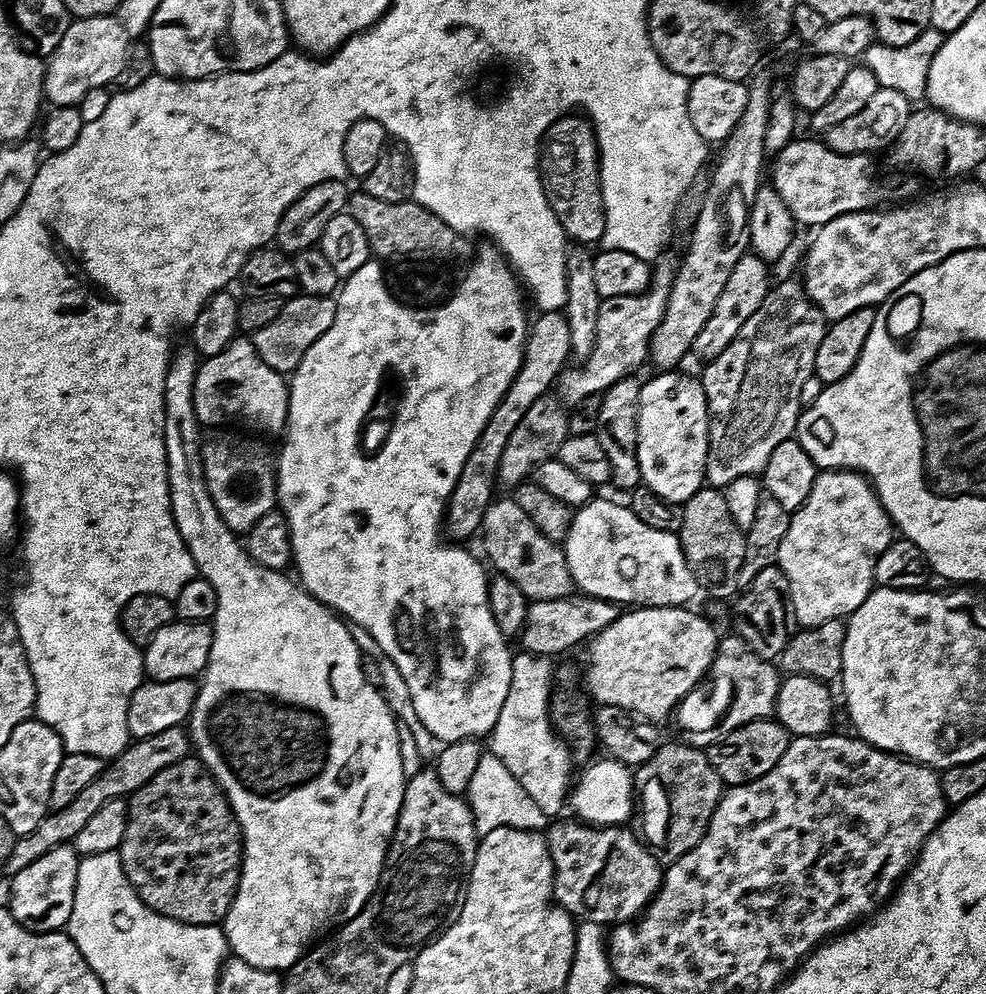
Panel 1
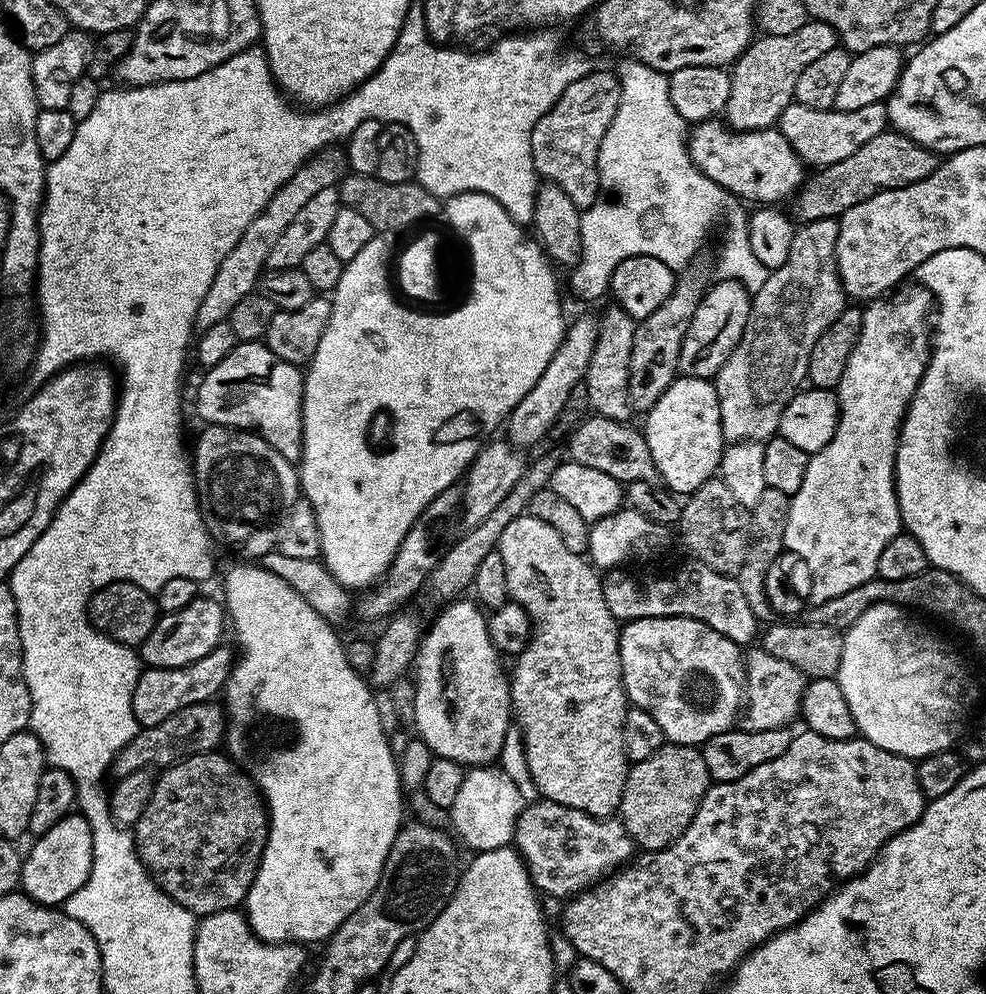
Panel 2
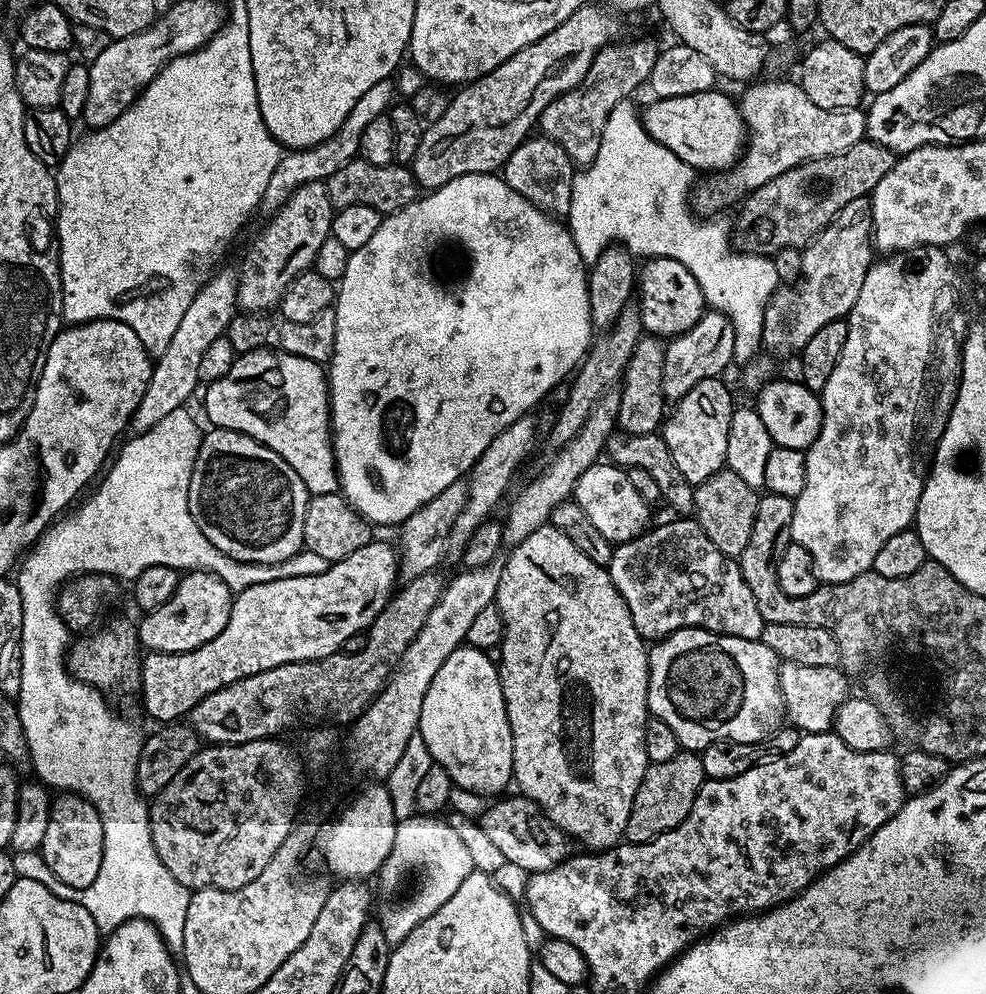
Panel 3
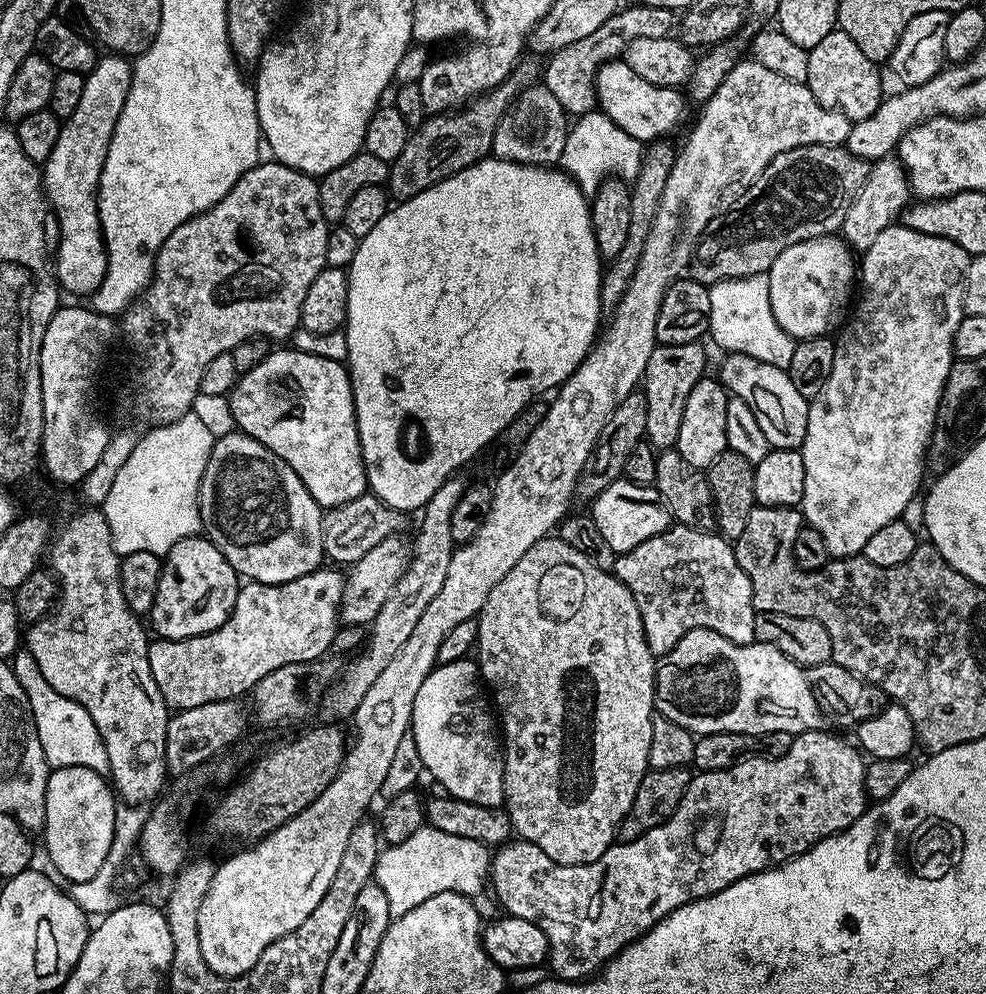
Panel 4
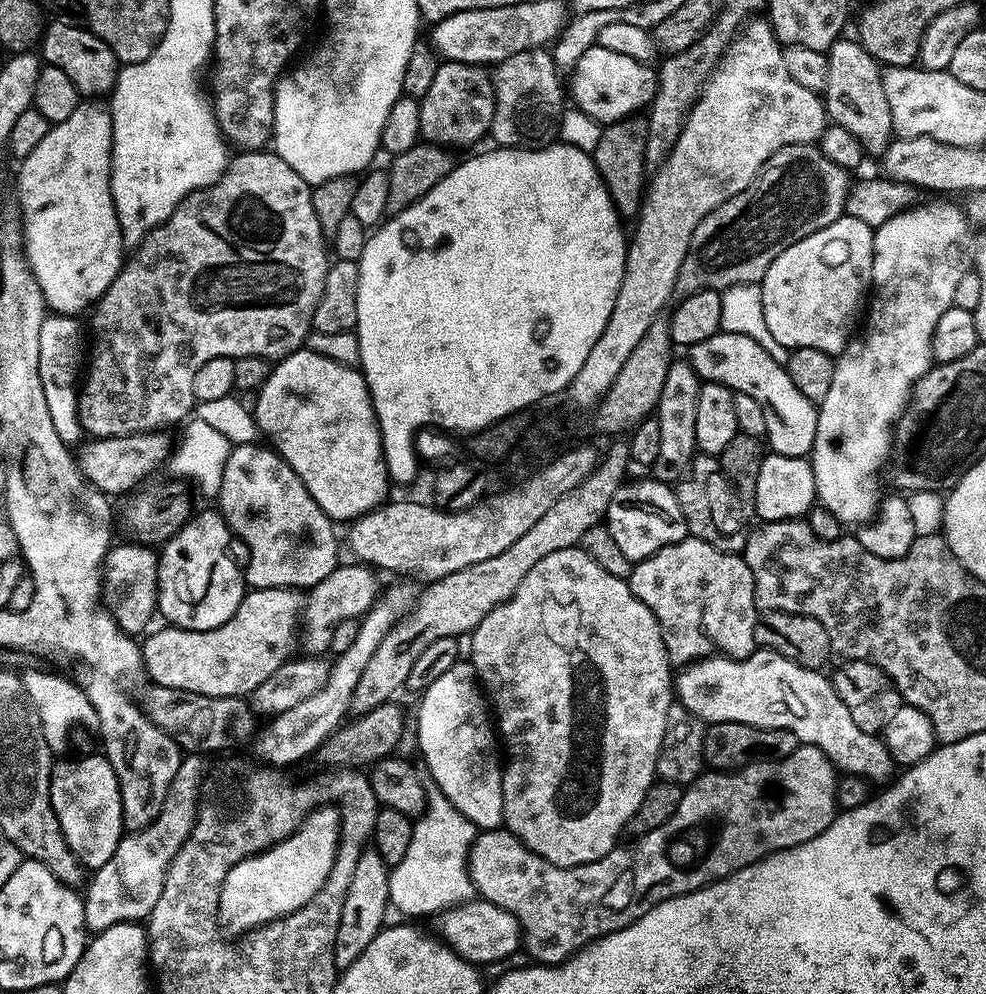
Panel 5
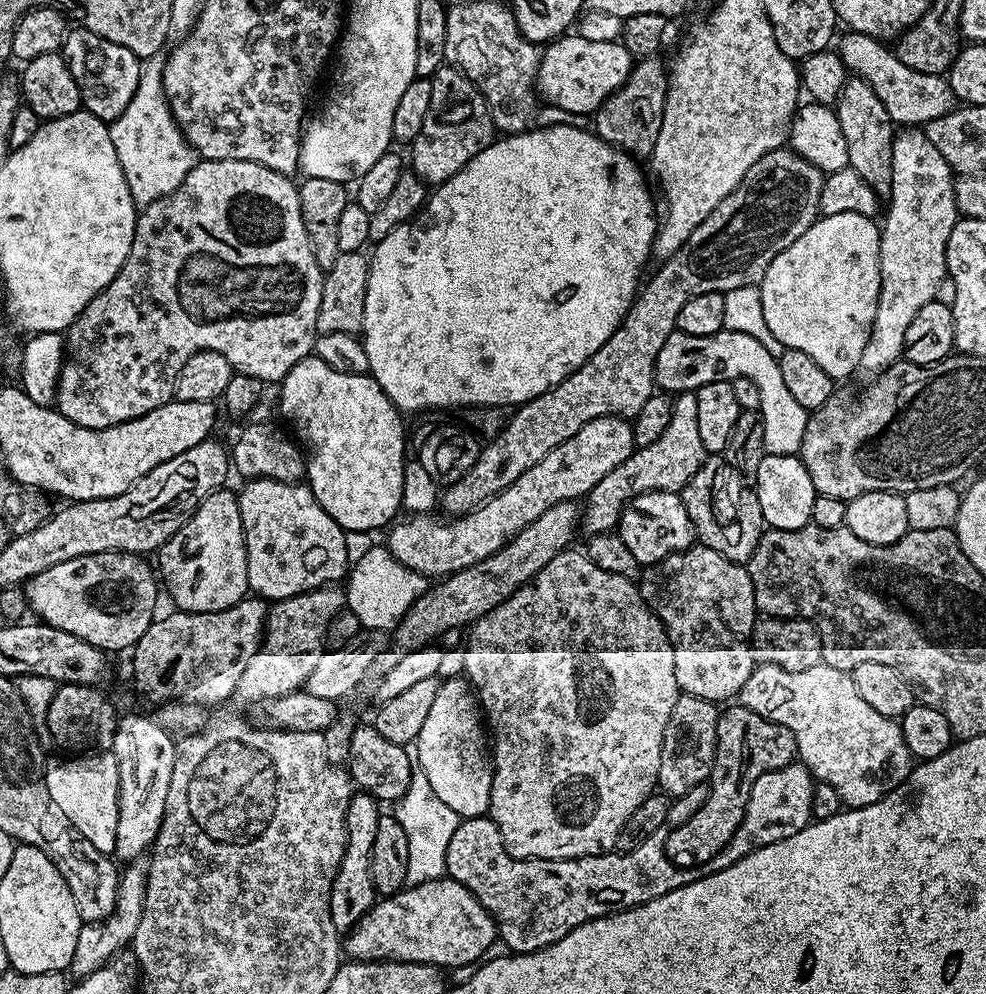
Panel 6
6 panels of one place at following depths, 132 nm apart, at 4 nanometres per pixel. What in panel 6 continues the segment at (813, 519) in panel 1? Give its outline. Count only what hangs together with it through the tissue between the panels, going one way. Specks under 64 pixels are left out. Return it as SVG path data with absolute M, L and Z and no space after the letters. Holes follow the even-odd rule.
M905 127L892 137L892 194L883 216L878 314L860 359L860 368L871 374L883 372L903 357L906 330L914 322L914 314L936 299L939 283L948 271L946 242L950 242L950 230L958 219L954 169L919 127Z

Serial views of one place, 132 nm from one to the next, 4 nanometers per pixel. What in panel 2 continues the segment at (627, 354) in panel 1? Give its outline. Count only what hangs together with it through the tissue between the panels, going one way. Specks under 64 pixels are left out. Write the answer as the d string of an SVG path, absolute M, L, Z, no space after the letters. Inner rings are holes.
M580 316L576 321L567 325L564 333L564 340L558 346L554 358L550 358L550 366L542 370L542 378L534 382L534 386L514 406L506 421L506 439L509 444L521 449L528 450L531 444L536 444L552 427L556 424L556 419L564 412L564 407L568 404L568 399L572 396L572 391L581 387L584 375L590 362L590 354L594 354L596 345L596 325L597 317Z

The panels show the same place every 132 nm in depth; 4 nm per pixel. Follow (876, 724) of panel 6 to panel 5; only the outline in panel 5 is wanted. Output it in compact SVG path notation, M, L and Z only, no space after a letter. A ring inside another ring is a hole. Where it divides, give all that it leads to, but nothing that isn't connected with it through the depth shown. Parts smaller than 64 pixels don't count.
M757 650L745 660L733 660L730 656L713 654L703 660L693 660L691 664L681 667L674 680L674 696L687 712L704 721L705 725L718 722L742 722L750 726L767 726L790 730L796 735L800 744L812 744L841 773L860 776L863 780L875 782L893 779L894 761L883 739L879 735L862 730L854 718L850 718L850 710L846 710L846 702L838 698L831 679L823 676L823 671L804 668L795 664L777 652Z

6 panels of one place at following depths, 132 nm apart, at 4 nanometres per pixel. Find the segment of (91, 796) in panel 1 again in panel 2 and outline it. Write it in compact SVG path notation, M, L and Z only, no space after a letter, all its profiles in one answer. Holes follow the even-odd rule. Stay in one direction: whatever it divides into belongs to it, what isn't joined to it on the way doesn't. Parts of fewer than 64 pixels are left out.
M205 702L186 706L178 710L178 714L170 714L166 722L158 722L153 728L140 728L122 750L112 759L110 769L113 777L119 778L126 774L134 774L134 770L151 769L152 764L167 766L177 764L187 756L197 756L203 752L214 752L221 747L224 739L226 717L223 707L216 702Z

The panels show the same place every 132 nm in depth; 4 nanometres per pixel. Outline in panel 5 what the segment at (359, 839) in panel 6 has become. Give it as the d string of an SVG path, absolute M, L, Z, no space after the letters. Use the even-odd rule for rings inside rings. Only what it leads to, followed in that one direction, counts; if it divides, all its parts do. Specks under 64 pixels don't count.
M369 846L358 858L358 866L354 870L354 878L350 882L350 890L346 890L346 902L342 906L342 922L338 926L334 958L337 969L343 970L374 942L374 938L385 927L384 915L390 912L388 903L388 874L390 865L376 853L375 847Z

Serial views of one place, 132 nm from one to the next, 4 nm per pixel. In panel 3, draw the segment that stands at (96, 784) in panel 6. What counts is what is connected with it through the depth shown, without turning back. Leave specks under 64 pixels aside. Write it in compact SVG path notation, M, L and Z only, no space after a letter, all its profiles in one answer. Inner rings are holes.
M61 795L52 809L52 817L46 826L46 838L42 838L39 855L44 856L48 864L60 864L63 860L72 860L73 889L79 890L90 886L90 882L98 878L98 870L102 866L103 849L102 818L95 806L83 796Z

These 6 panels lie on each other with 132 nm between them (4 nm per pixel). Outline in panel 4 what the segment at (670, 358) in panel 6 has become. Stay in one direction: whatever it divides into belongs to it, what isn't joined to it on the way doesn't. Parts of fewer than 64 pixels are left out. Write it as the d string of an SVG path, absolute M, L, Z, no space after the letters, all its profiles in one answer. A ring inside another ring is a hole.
M737 352L725 355L720 364L718 379L732 396L742 398L750 410L754 410L754 418L758 418L758 426L762 426L762 434L766 434L772 448L799 449L806 438L806 418L808 417L809 400L790 382L787 371L778 366L770 366L770 362L758 362L758 358L750 358Z

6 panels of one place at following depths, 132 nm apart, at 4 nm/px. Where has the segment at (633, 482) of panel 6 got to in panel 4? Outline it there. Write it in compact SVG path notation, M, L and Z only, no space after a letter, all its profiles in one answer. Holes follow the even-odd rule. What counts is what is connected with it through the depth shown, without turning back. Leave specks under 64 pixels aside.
M657 343L650 362L646 362L642 391L646 398L645 437L657 450L675 449L678 442L678 430L682 430L682 416L686 411L686 400L690 390L706 375L704 363L708 356L704 353L703 343L661 344Z

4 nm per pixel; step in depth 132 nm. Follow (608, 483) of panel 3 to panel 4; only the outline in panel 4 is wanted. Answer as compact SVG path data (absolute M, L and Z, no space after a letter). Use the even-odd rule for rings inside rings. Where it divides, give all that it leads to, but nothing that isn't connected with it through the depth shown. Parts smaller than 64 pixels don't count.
M623 478L602 490L602 494L591 501L590 508L592 521L598 526L602 538L606 538L606 542L610 542L610 546L618 554L634 550L634 546L642 546L646 538L662 534L674 523L672 511L668 509L668 504L658 489Z

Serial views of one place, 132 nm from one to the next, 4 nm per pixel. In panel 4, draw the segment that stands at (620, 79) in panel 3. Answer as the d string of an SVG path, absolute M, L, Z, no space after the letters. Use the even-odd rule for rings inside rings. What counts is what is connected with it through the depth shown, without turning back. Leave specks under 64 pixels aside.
M646 2L635 4L614 14L614 18L602 22L602 26L594 30L594 34L581 38L578 42L553 52L547 57L548 65L545 63L542 68L542 83L550 90L550 94L554 94L554 98L558 98L558 102L564 107L569 117L583 117L597 107L595 82L598 70L603 64L621 59L628 44L638 38L662 38L673 31L673 9L650 6Z

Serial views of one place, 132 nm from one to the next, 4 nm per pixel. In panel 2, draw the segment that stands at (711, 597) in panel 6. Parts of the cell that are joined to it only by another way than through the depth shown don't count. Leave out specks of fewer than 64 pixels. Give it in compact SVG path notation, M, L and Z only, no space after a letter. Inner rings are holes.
M688 558L685 564L678 565L673 572L656 576L653 580L635 580L630 573L624 571L626 570L608 570L602 576L606 606L617 622L685 616L718 630L718 634L741 646L751 645L755 636L757 639L756 615L754 610L750 610L750 602L746 602L742 586L738 586L735 576L722 574L695 558Z

